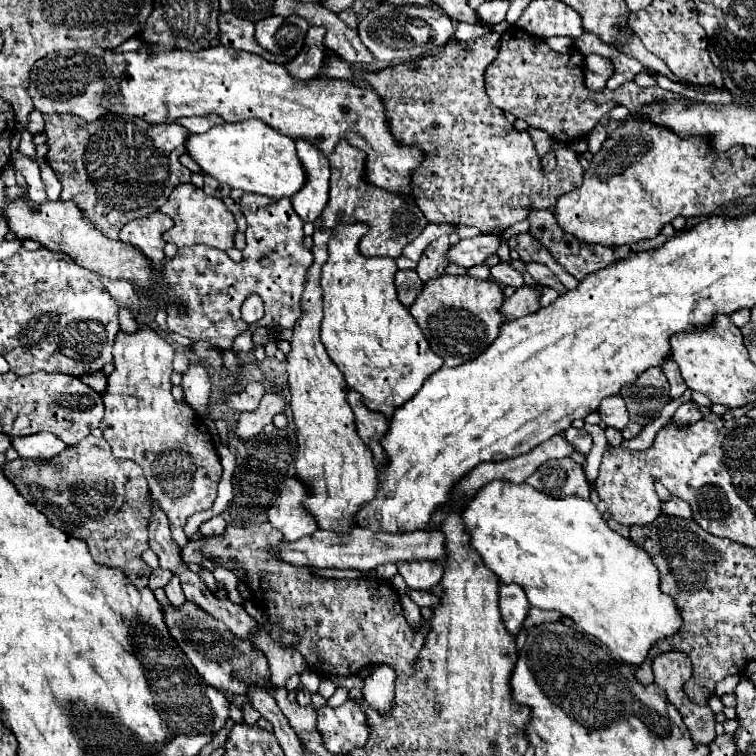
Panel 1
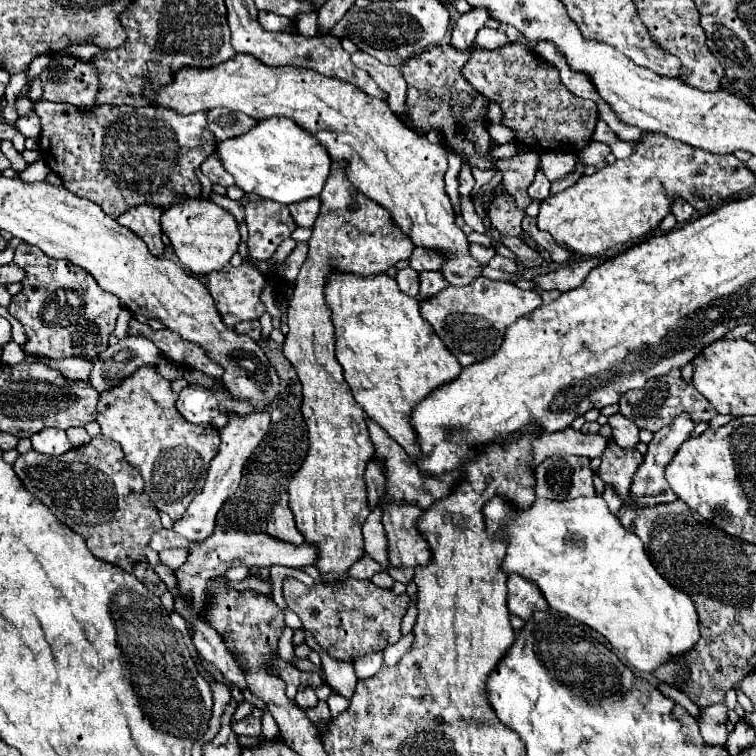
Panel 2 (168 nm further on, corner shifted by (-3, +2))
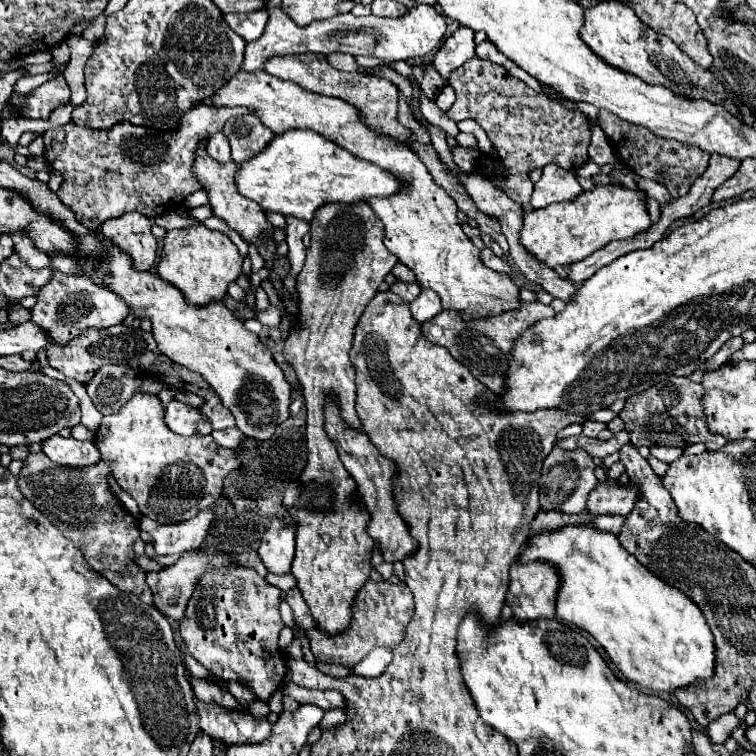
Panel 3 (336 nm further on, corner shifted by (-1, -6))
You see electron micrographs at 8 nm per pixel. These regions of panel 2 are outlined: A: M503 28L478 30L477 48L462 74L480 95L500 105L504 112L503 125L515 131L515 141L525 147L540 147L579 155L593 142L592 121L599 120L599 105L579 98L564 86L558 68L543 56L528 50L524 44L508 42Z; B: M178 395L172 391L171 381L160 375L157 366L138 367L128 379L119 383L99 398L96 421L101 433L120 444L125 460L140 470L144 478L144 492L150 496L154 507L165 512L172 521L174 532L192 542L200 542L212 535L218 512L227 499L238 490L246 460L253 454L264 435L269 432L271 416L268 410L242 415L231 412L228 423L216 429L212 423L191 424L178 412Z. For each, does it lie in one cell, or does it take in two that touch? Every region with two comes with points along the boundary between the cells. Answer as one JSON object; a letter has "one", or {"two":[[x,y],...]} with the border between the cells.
{"A":{"two":[[509,43],[494,49],[477,47]]},"B":{"two":[[218,429],[220,442],[209,463],[203,486],[180,518],[175,521]]}}

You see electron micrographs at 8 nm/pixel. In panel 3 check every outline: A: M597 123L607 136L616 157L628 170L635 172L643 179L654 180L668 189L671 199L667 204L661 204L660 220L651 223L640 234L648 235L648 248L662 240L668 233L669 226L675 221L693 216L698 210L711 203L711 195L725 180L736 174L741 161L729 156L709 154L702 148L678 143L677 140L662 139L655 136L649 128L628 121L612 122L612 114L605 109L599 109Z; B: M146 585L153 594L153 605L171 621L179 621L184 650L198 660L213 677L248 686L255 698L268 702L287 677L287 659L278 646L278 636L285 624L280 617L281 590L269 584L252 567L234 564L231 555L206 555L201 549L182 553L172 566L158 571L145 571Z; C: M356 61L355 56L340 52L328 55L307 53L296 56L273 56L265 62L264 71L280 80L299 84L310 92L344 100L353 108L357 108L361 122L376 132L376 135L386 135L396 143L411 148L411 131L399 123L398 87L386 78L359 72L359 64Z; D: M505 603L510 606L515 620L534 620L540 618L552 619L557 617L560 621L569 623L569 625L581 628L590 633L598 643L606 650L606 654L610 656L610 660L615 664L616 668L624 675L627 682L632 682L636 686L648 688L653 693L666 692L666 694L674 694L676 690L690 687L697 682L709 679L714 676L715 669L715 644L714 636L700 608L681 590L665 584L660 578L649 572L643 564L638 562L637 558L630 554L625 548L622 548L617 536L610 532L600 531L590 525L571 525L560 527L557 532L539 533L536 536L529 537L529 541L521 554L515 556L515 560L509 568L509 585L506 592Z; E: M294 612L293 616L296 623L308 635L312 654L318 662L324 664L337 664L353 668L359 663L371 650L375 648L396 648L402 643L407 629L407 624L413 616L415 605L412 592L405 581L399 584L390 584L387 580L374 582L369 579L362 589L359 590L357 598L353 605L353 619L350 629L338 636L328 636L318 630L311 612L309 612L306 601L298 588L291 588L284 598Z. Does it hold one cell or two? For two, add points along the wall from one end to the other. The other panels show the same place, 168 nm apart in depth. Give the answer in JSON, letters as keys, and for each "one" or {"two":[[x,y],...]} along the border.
{"A":{"two":[[709,154],[707,166],[691,184],[688,191],[677,198],[671,199]]},"B":{"two":[[233,564],[224,569],[209,569],[196,582],[179,621]]},"C":{"two":[[326,55],[326,60],[338,70],[357,71]]},"D":{"two":[[520,554],[521,562],[542,559],[558,572],[559,584],[554,601],[557,616]]},"E":"one"}

